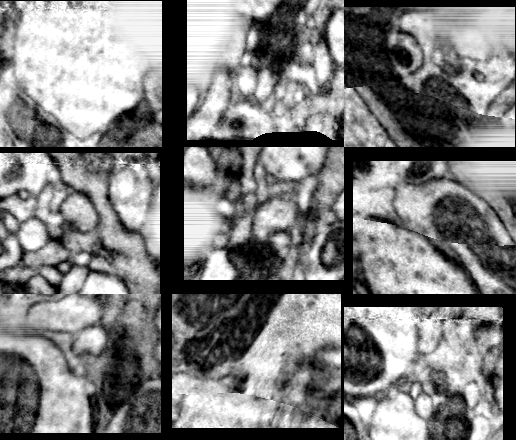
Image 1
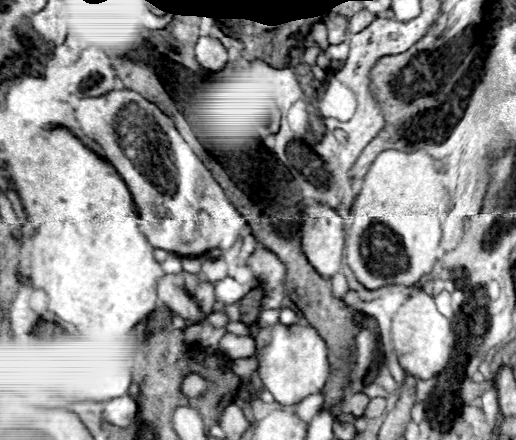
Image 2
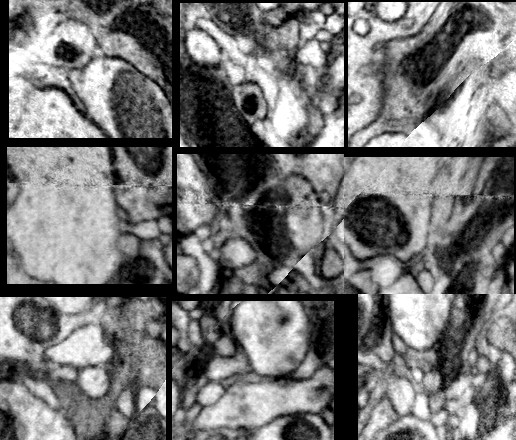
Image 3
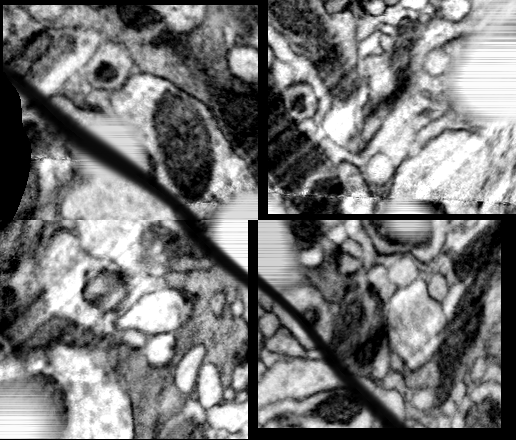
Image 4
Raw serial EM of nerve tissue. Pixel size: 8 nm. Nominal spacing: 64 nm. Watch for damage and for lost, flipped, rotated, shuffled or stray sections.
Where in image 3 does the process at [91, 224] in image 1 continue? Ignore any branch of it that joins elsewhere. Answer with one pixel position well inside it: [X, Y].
[236, 253]

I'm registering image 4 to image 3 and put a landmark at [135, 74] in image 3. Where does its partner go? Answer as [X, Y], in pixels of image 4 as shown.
[175, 93]

